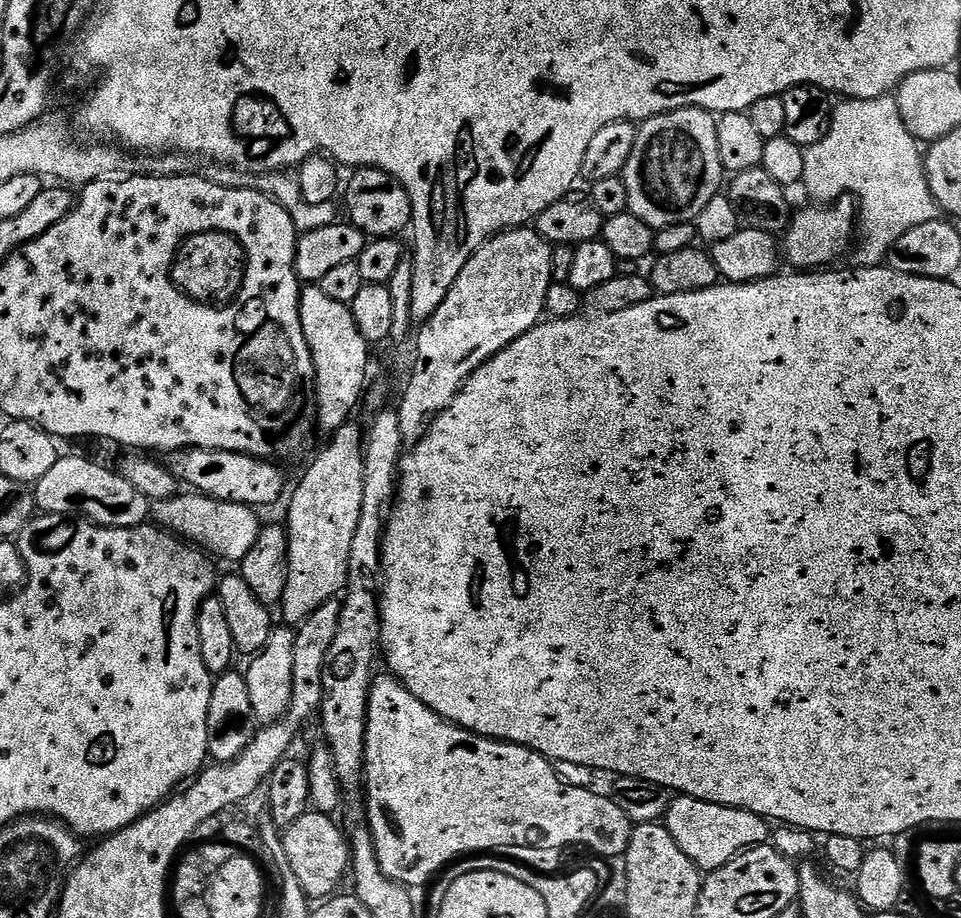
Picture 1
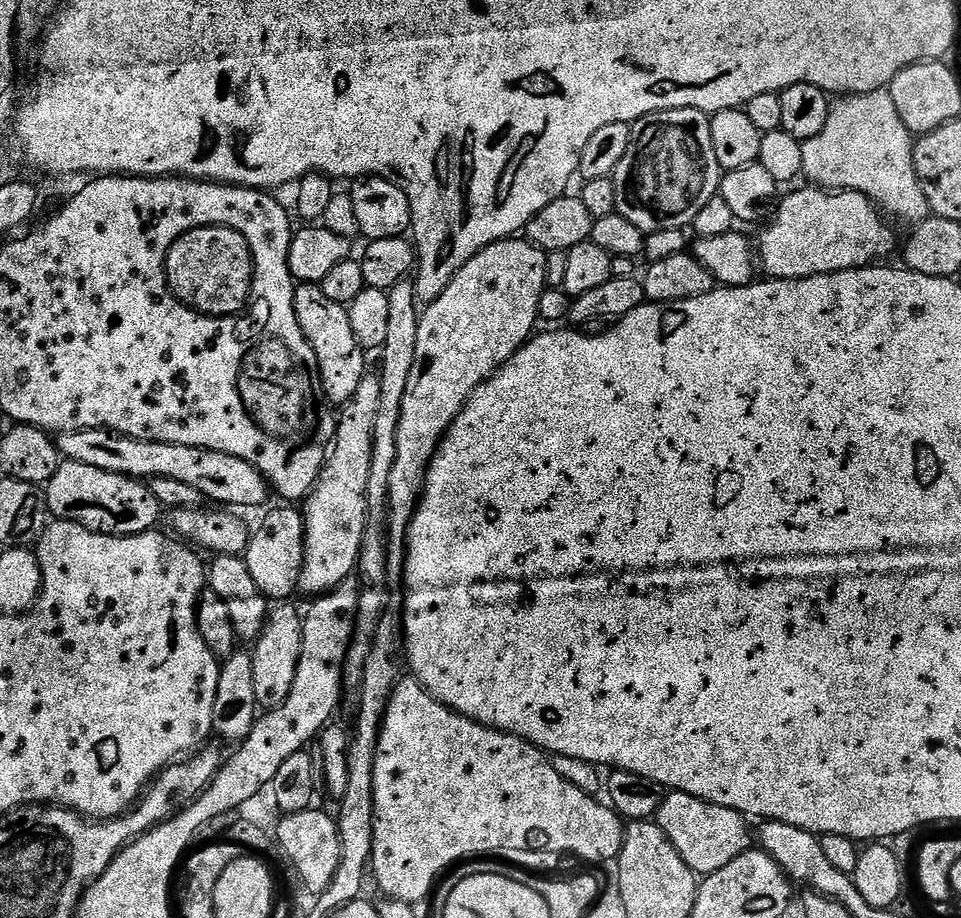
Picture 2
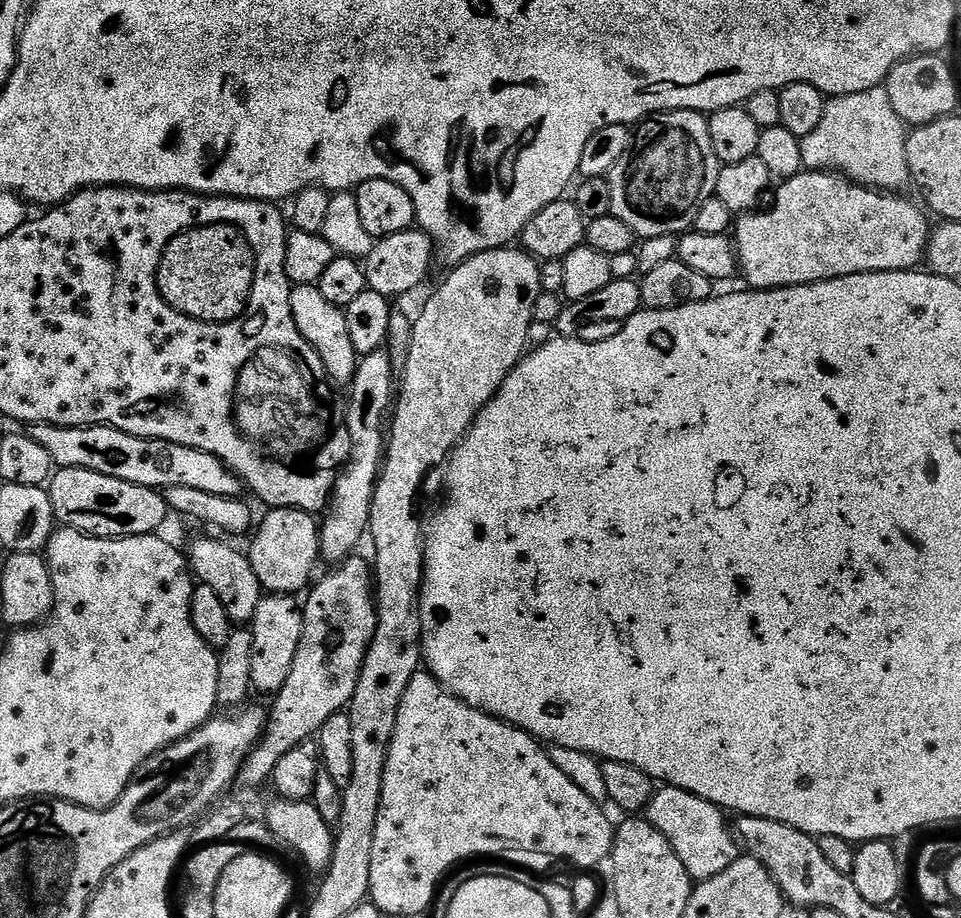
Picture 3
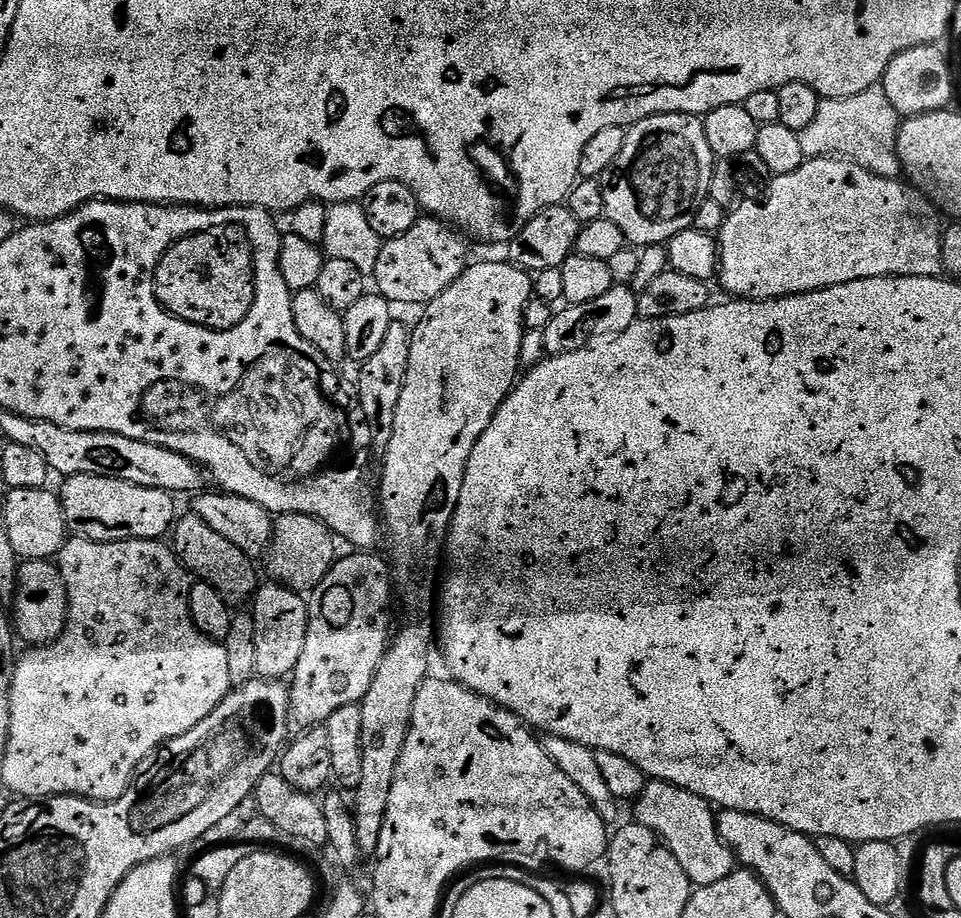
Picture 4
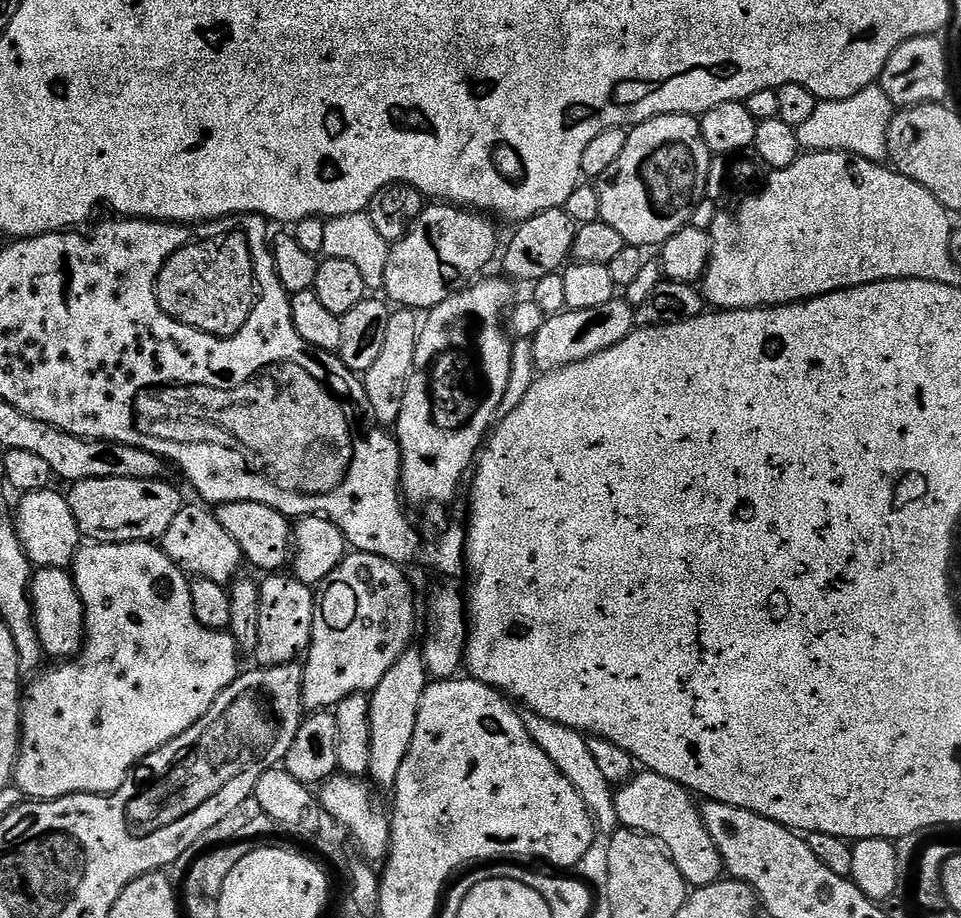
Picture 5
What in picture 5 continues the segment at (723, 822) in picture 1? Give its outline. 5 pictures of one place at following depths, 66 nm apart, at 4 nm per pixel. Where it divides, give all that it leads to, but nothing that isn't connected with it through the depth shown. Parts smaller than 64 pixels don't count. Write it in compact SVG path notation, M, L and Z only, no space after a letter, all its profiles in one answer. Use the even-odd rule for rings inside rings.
M640 770L633 775L631 780L615 789L615 800L619 823L629 828L631 832L641 832L656 839L674 862L674 866L678 866L678 874L682 874L682 878L692 888L710 886L725 875L722 854L718 854L718 846L714 846L714 838L710 838L710 830L706 830L700 813L701 805L687 788L670 778L662 778L662 774Z

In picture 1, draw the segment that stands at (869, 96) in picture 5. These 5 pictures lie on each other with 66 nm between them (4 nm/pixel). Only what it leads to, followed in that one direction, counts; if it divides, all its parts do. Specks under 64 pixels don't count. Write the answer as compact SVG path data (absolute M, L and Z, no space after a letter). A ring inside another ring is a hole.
M891 95L869 100L845 99L837 103L832 114L832 125L822 142L804 149L806 170L802 188L816 199L813 201L831 202L851 194L858 205L858 239L851 253L851 263L855 267L881 267L906 230L914 230L914 226L941 219L941 206L934 198L926 178L924 157L921 141L914 139L910 130L906 130L906 122L902 122L902 114Z

